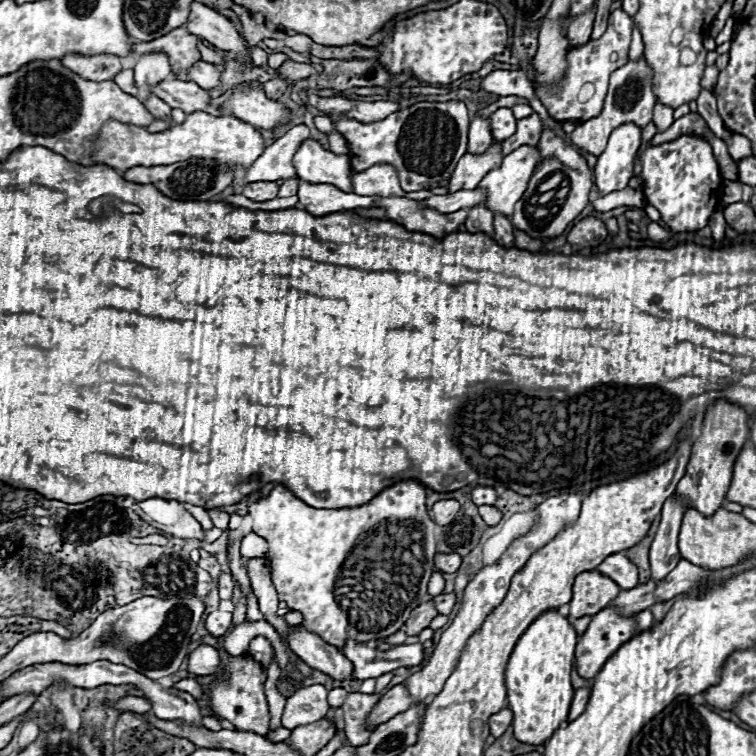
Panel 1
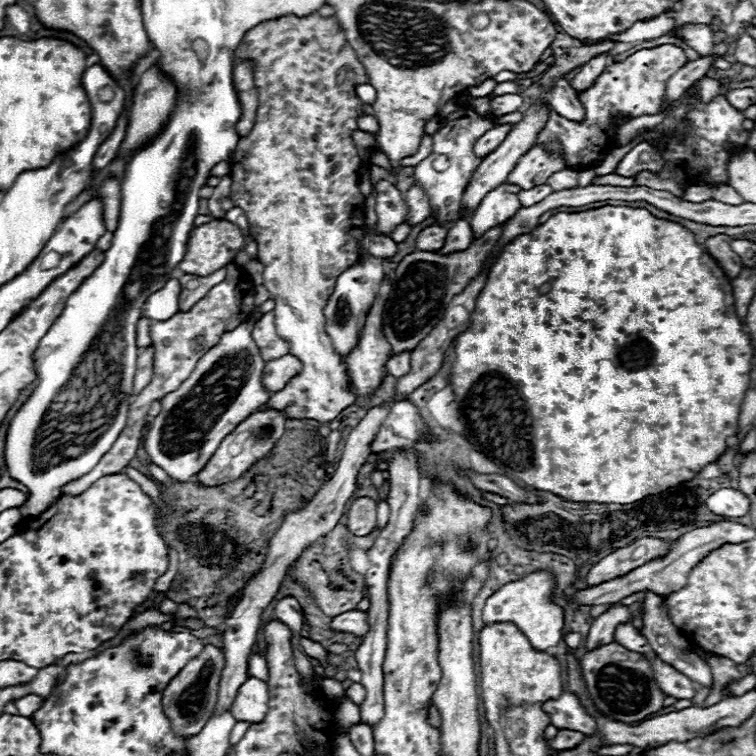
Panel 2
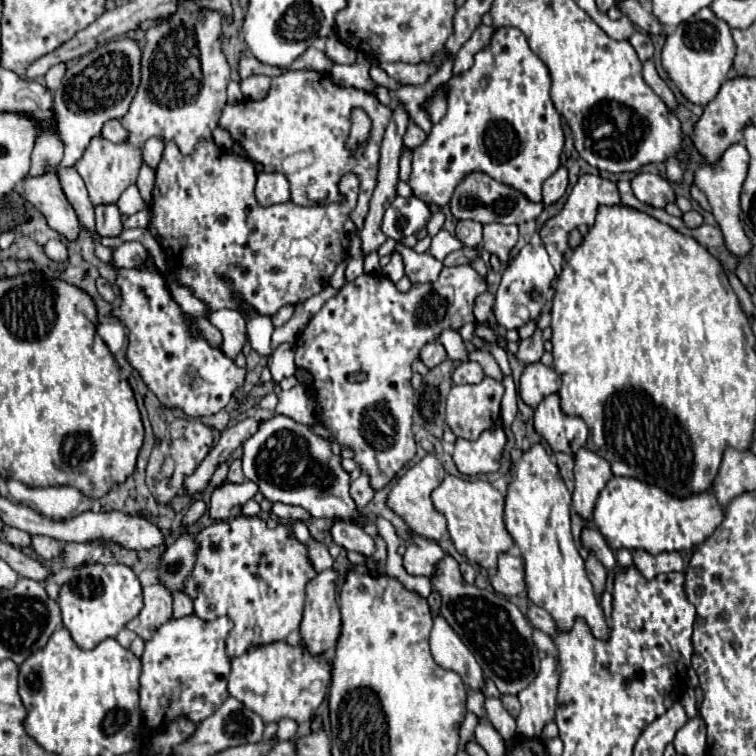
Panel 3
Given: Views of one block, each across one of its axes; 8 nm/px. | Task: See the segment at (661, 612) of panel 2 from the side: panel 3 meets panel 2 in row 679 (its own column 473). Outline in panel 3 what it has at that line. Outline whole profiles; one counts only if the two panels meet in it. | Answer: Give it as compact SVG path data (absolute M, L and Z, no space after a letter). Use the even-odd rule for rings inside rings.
M472 688L468 690L468 710L474 712L478 718L486 716L486 710L484 710L484 694L480 690L472 692Z

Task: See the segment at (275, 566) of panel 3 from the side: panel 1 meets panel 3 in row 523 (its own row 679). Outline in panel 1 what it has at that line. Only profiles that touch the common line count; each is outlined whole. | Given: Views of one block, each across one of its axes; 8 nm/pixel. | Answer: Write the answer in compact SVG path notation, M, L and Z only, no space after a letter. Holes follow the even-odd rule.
M244 656L230 658L224 664L222 674L218 678L214 678L214 682L208 686L212 710L220 718L232 722L236 726L236 730L256 732L256 734L264 736L268 732L268 722L270 722L268 702L266 702L266 696L264 696L264 680L266 680L266 672L256 660L244 658ZM248 664L250 664L250 668L246 668Z

